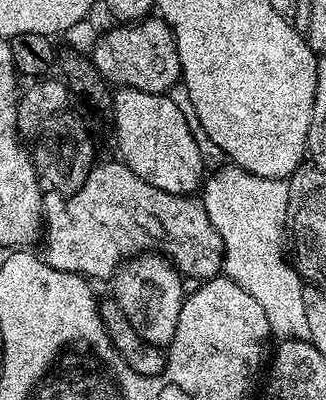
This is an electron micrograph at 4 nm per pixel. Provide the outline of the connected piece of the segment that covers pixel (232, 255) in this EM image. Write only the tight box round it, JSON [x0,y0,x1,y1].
[201,164,309,340]

